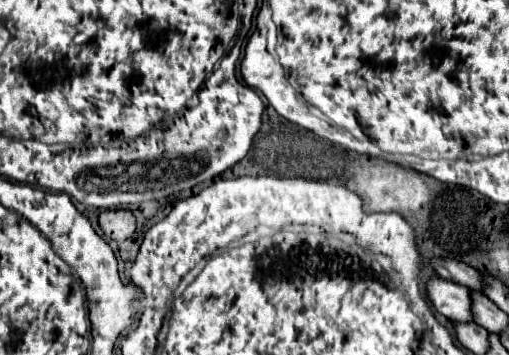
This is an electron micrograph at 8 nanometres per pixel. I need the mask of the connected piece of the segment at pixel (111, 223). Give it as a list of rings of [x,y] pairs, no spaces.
[[[105,210],[99,214],[99,228],[111,240],[127,240],[135,232],[135,216],[129,210]]]

